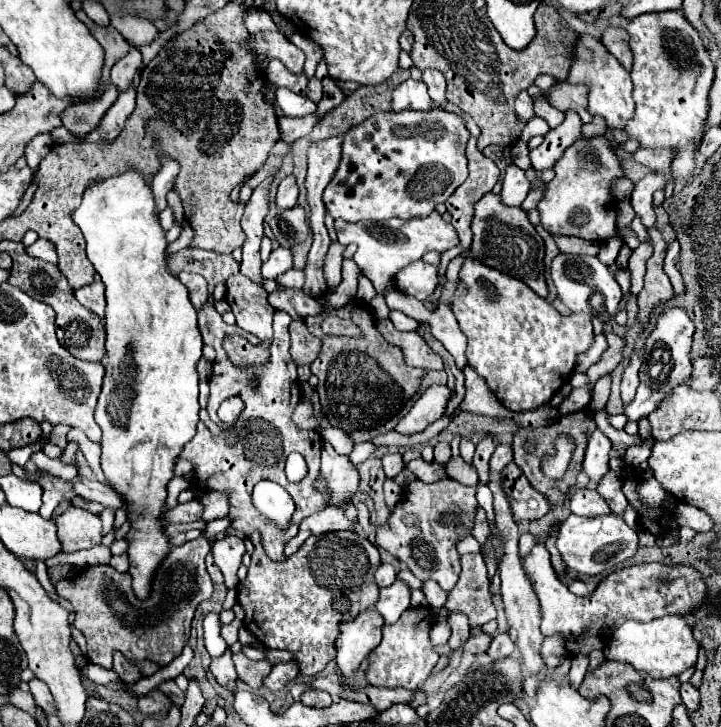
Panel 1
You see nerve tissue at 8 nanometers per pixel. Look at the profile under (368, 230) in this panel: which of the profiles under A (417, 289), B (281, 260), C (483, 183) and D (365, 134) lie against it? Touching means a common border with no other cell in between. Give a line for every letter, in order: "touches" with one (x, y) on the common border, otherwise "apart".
A: touches (405, 266)
B: apart
C: touches (457, 237)
D: touches (383, 219)

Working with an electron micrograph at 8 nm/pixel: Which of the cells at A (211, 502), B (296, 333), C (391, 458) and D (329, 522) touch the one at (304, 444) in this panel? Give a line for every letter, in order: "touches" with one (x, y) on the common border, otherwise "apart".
A: touches (221, 493)
B: touches (290, 344)
C: apart
D: touches (299, 525)

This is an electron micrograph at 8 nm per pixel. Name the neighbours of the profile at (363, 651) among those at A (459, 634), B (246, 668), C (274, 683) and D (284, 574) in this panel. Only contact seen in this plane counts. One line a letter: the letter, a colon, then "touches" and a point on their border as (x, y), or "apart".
A: apart
B: apart
C: apart
D: touches (339, 629)

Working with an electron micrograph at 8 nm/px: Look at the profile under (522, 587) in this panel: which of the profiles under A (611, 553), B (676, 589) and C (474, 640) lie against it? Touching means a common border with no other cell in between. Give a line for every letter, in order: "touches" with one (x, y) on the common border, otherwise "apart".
A: apart
B: touches (533, 595)
C: apart

